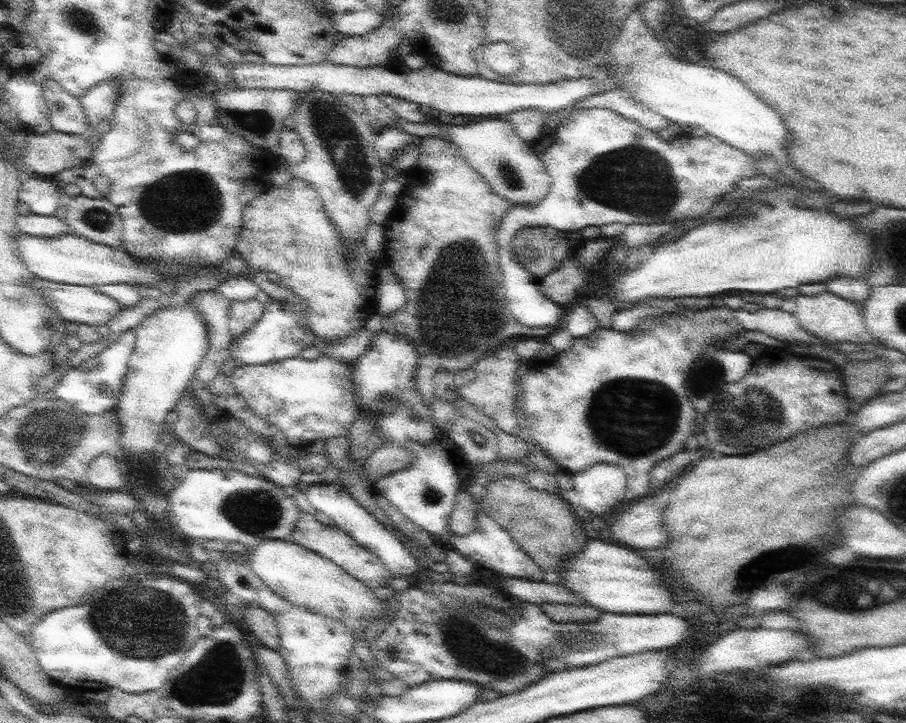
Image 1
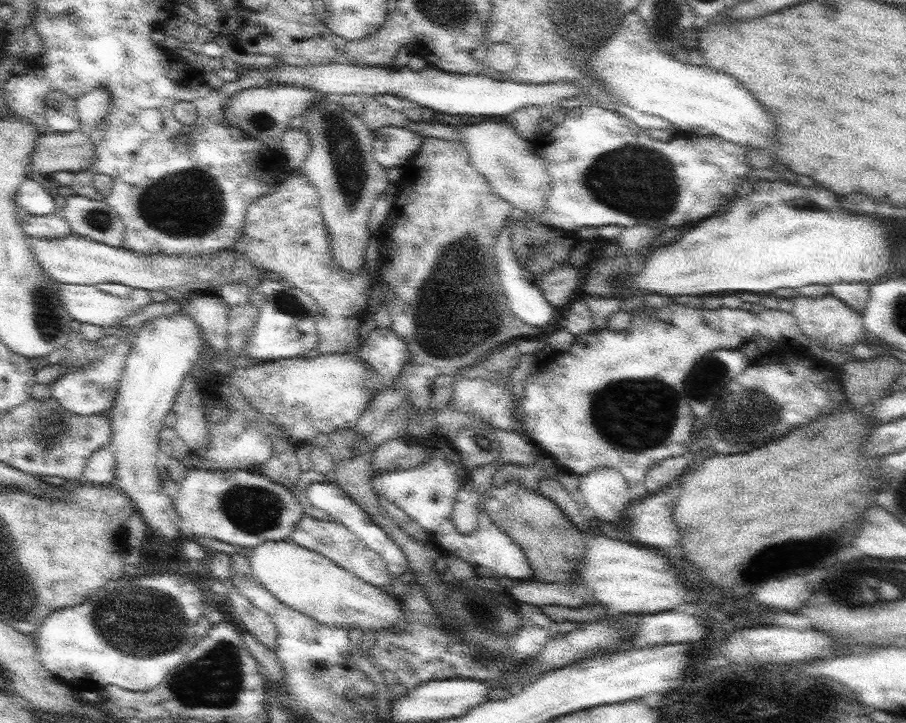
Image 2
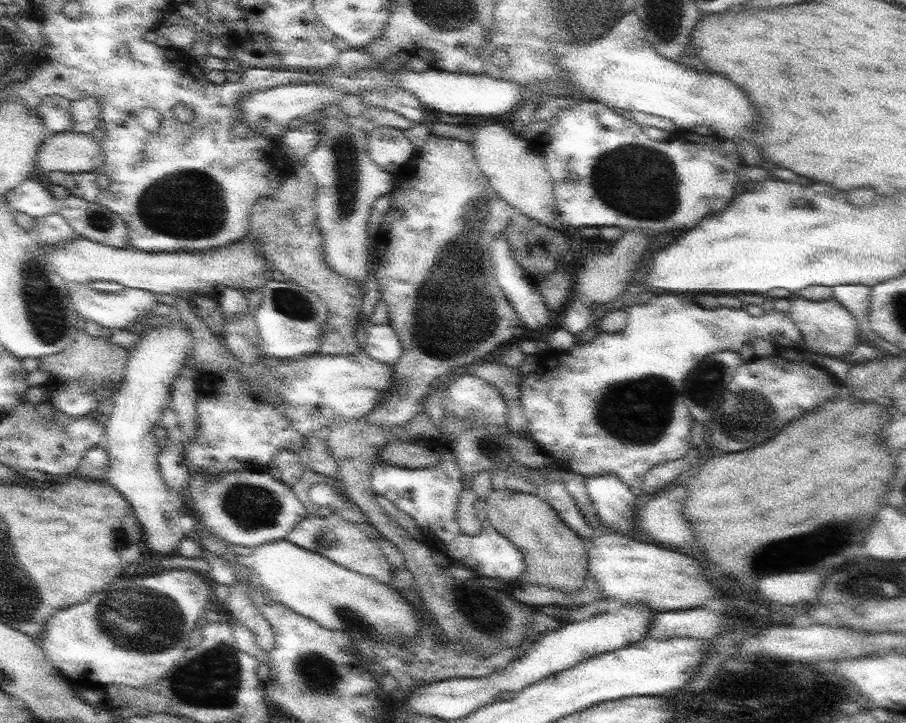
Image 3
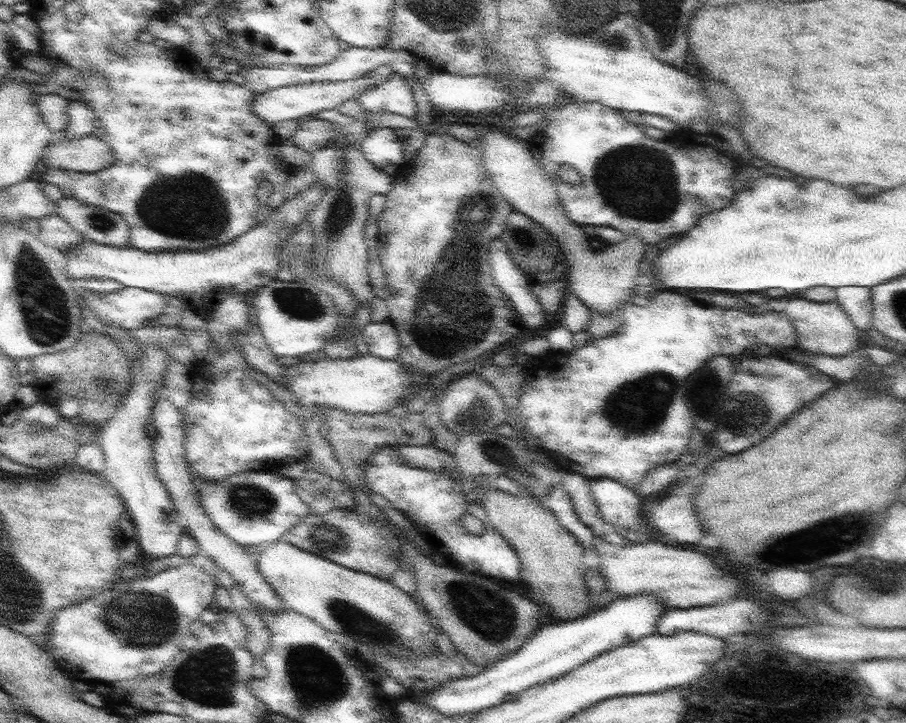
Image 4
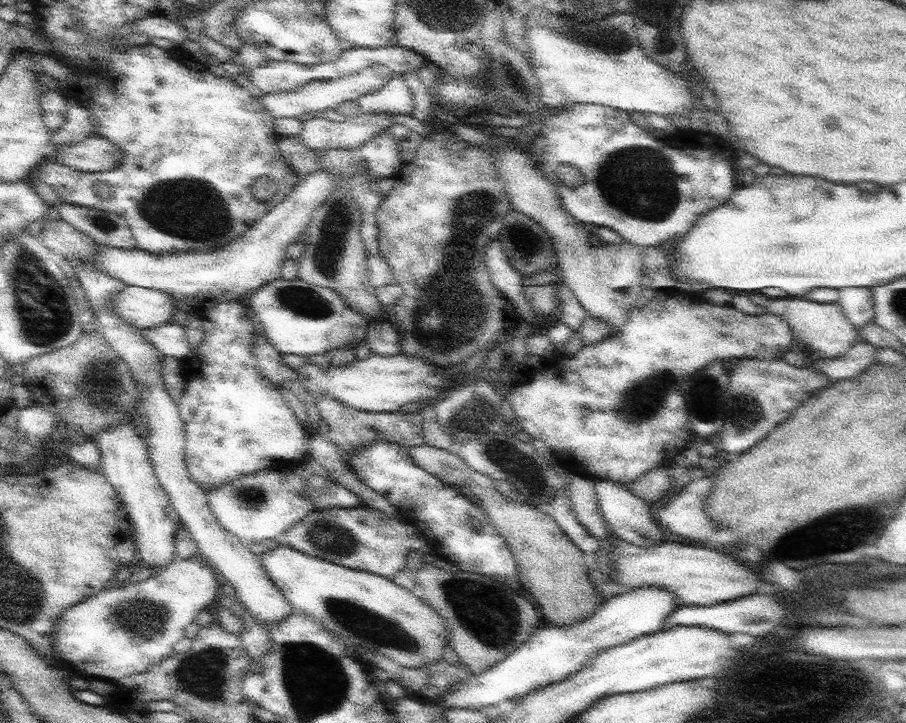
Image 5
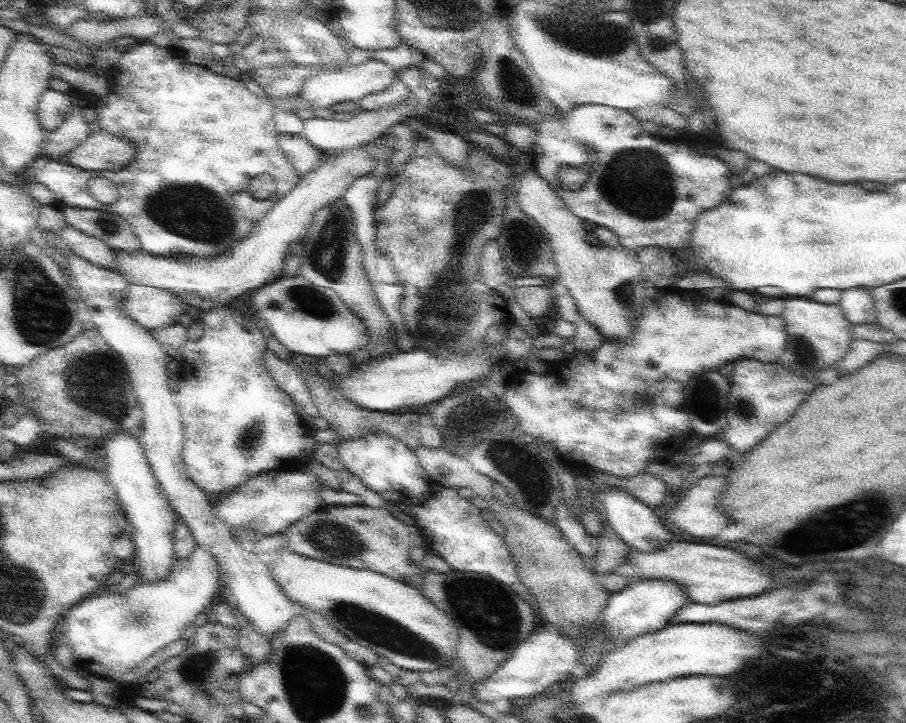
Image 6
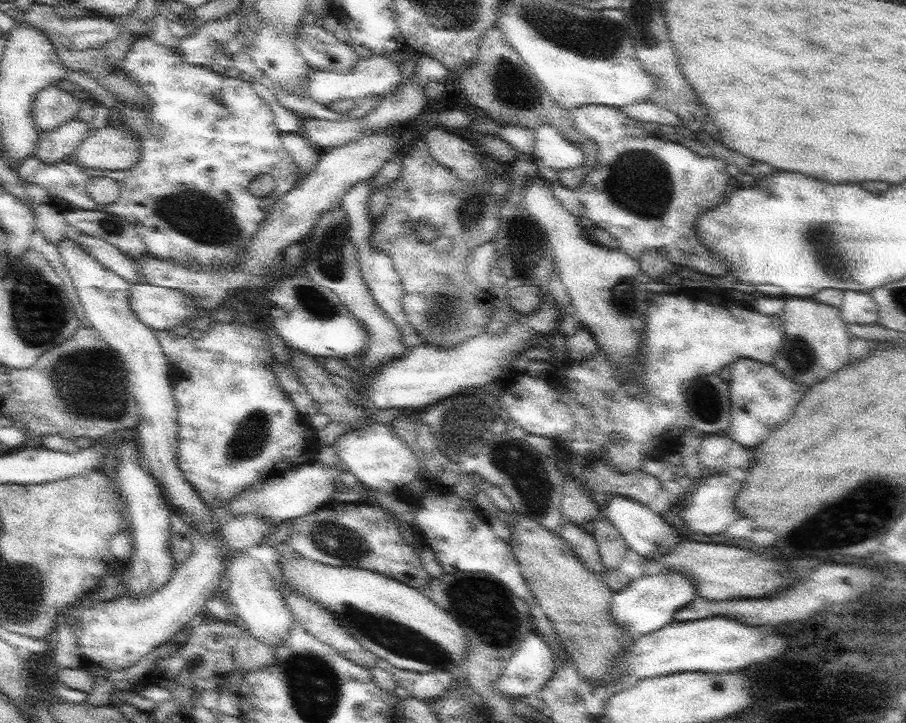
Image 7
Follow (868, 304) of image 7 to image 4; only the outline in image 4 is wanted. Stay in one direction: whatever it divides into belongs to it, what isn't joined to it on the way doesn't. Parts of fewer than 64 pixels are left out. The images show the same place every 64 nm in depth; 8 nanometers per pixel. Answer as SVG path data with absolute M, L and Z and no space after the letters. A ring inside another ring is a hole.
M847 286L836 289L836 300L846 309L854 324L864 334L873 328L872 289L865 286Z

